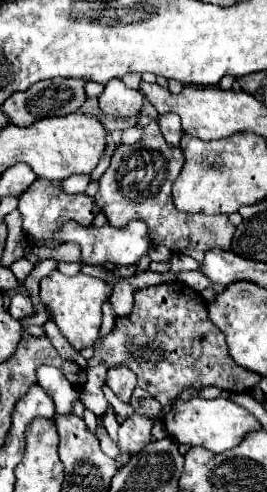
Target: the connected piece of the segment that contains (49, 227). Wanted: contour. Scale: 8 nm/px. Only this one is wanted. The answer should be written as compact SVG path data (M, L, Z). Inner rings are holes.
M37 180L35 184L29 186L27 194L23 196L23 200L19 200L19 212L23 214L23 230L31 236L35 236L37 240L45 240L47 244L51 244L55 230L59 230L59 226L67 220L75 220L83 226L91 224L93 218L99 214L99 206L95 204L95 200L87 194L67 194L61 190L59 184L49 182L49 180Z

